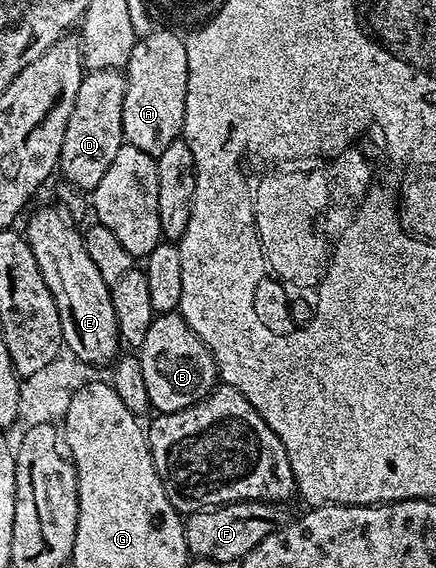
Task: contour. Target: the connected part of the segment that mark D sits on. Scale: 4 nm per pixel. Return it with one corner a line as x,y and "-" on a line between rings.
95,69
82,78
80,95
76,95
76,107
72,107
68,131
64,131
64,147
60,151
60,173
79,191
93,191
96,183
104,179
104,171
108,171
112,159
116,159
116,151
120,151
124,143
125,90
126,78
116,69

